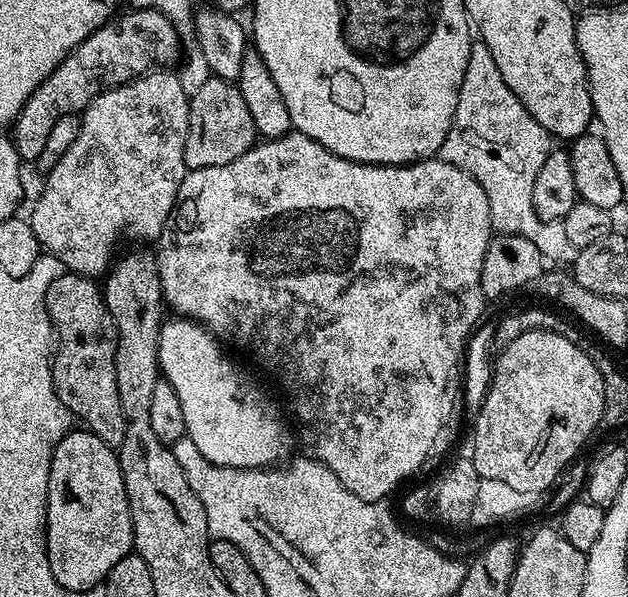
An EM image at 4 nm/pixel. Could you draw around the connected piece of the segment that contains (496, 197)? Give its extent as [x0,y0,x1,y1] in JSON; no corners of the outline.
[440,39,578,265]

